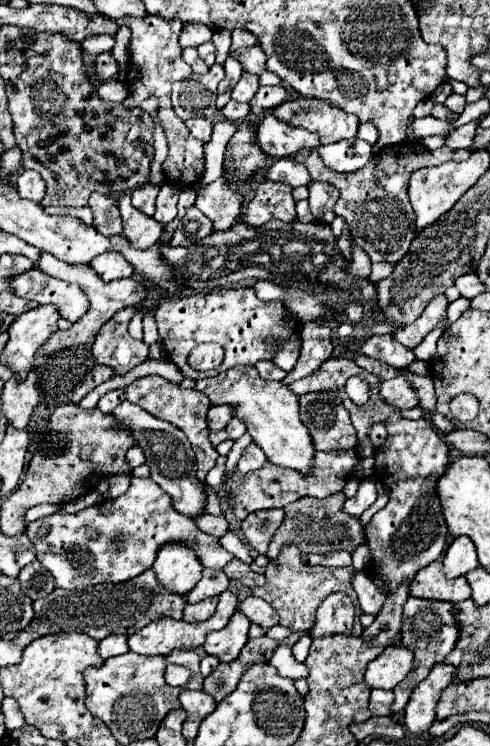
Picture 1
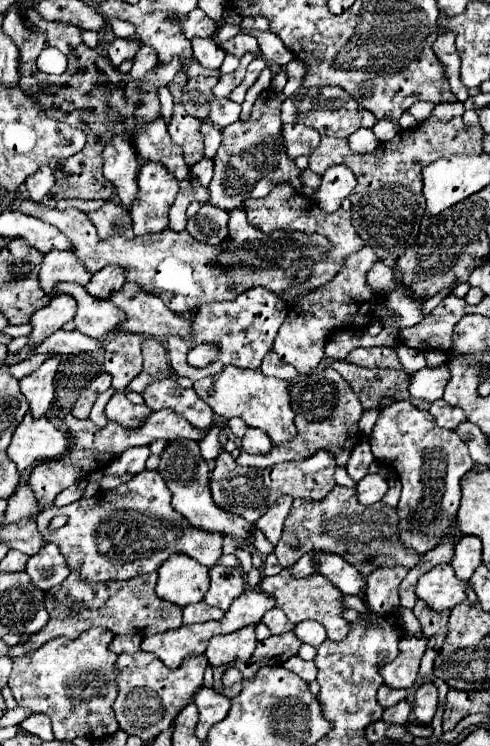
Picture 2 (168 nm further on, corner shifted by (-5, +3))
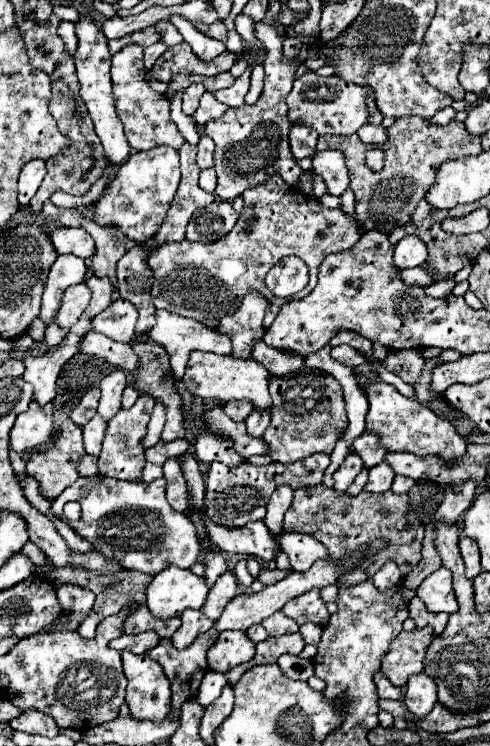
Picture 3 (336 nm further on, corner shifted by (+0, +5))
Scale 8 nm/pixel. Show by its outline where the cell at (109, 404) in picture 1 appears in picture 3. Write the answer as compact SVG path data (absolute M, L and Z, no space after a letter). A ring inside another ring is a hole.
M141 394L139 400L135 402L135 406L131 408L121 408L111 422L107 424L107 434L103 440L103 448L99 454L99 472L103 476L111 476L117 480L129 480L129 482L139 482L141 480L141 472L147 464L145 460L145 448L143 448L143 438L147 434L147 424L149 424L149 416L151 410L155 406L155 400L147 394Z

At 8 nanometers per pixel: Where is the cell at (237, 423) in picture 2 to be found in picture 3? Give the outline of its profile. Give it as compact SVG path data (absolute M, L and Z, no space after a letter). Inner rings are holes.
M227 402L223 410L229 418L243 422L247 418L247 414L251 412L251 402Z

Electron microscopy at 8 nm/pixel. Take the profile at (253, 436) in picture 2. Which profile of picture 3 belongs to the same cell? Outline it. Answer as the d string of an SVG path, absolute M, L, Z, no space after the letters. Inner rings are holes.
M253 410L253 412L247 416L245 424L247 424L247 432L249 432L251 436L259 438L259 436L263 436L263 432L265 432L265 428L267 428L267 424L269 424L269 412L267 412L267 410Z

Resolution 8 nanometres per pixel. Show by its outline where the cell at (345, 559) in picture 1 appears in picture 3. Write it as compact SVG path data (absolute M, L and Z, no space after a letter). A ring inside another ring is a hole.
M265 568L265 570L259 572L257 580L263 582L263 584L275 584L275 582L283 580L287 574L289 574L289 572L283 572L283 570L267 570L267 568Z

